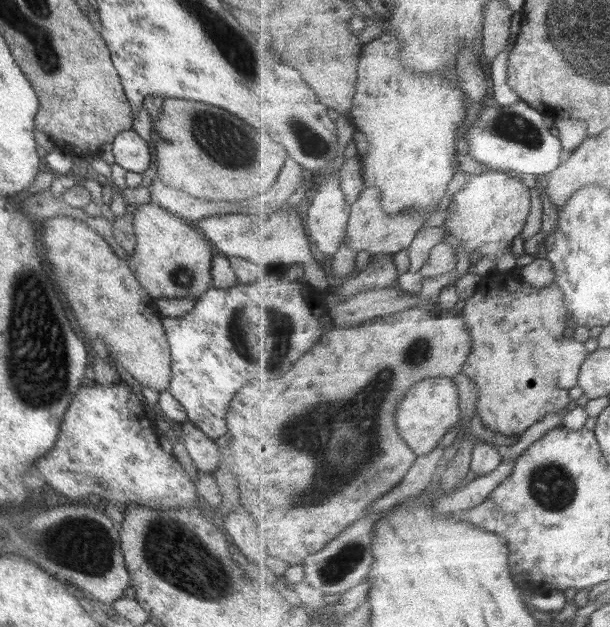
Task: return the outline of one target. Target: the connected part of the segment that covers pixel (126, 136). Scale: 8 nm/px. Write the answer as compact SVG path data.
M135 131L118 132L111 144L114 163L126 171L141 174L149 166L149 149Z

